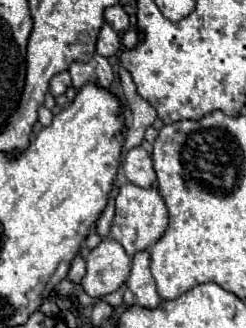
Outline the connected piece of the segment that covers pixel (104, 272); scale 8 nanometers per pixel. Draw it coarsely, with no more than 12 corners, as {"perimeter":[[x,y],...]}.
{"perimeter":[[106,237],[86,259],[82,289],[100,299],[130,275],[132,257]]}

